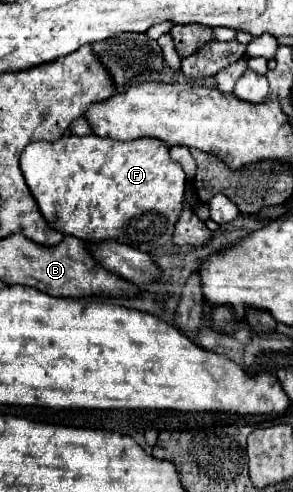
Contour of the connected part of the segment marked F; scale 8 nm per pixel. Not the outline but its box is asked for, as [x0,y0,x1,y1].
[20,135,184,251]

